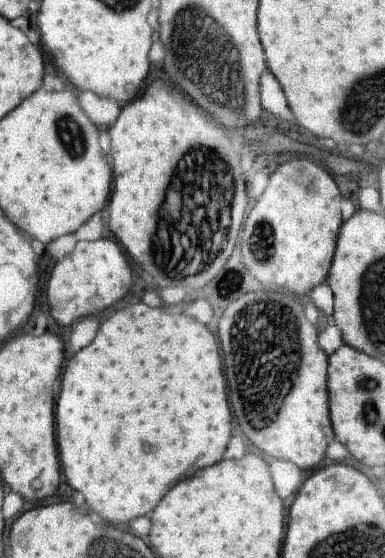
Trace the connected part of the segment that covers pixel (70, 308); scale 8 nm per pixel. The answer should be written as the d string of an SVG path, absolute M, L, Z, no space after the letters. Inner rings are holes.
M102 237L94 242L79 240L63 260L57 262L48 281L47 305L53 319L61 325L74 325L81 318L99 317L102 311L121 301L133 283L127 254L119 243Z

